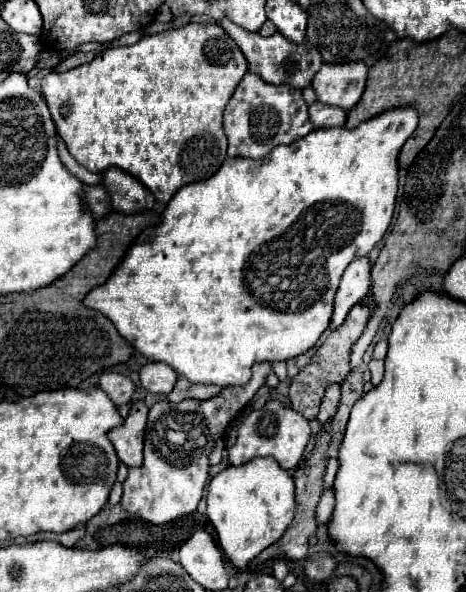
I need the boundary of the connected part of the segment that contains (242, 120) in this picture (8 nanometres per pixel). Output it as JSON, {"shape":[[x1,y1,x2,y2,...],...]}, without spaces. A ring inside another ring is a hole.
{"shape":[[246,72,224,110,224,130,228,140,227,155,240,158,264,158,280,144,292,144,314,130,308,118,308,106,296,88,274,88,260,76]]}

